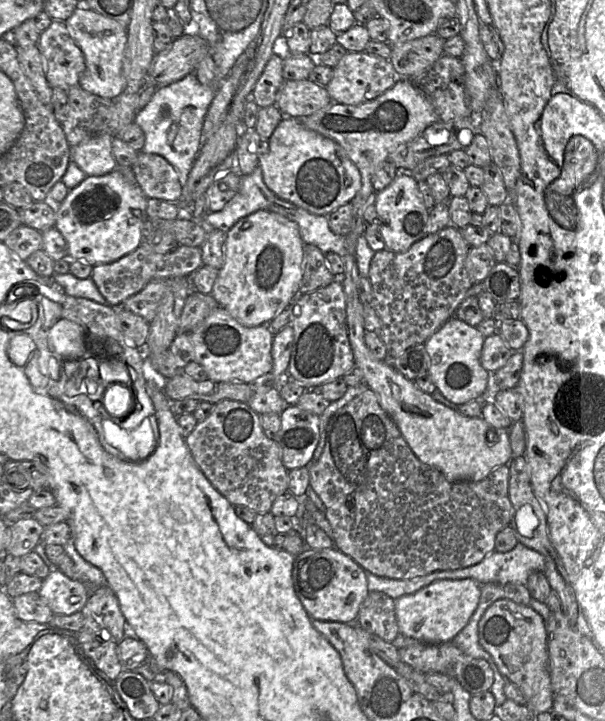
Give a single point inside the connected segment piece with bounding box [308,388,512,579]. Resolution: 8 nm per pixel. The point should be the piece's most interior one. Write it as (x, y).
(399, 518)

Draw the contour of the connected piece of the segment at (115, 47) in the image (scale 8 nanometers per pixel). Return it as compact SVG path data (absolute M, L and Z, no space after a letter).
M76 8L65 23L84 55L85 70L80 74L79 85L103 98L117 98L126 86L123 63L128 39L127 27L94 10L80 8Z

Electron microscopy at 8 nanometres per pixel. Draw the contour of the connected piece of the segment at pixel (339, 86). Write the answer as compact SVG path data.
M366 51L347 52L332 70L332 79L325 88L333 102L346 105L358 105L371 101L383 94L398 80L390 59L372 55Z

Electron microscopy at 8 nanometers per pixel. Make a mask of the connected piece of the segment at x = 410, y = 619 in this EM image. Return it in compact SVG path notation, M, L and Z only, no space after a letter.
M441 579L421 588L413 594L394 600L399 633L425 643L444 643L453 638L468 624L476 610L481 589L476 580Z

